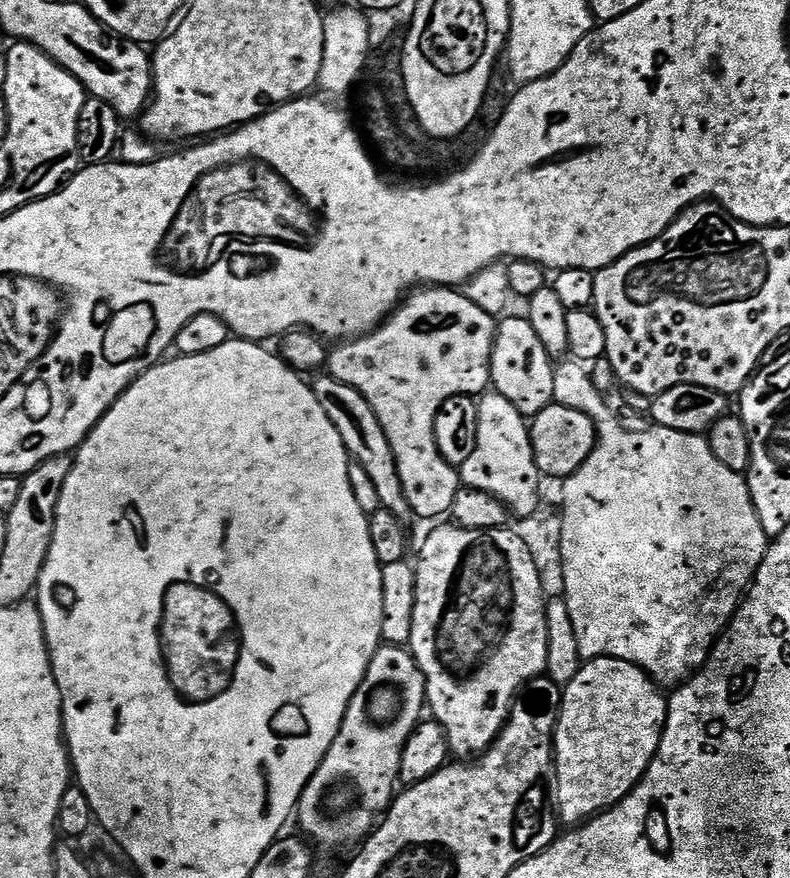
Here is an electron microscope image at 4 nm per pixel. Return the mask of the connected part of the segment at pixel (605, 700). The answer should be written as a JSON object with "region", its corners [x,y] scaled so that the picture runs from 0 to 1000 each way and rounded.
{"region":[[[757,749],[735,755],[734,762],[719,779],[713,780],[709,815],[704,820],[701,839],[701,920],[714,941],[733,941],[758,925],[776,920],[818,882],[833,850],[846,817],[842,789],[835,789],[830,776],[797,754],[782,749]]]}

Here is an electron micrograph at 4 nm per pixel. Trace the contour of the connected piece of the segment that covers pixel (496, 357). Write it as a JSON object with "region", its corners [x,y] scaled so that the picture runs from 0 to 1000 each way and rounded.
{"region":[[[643,358],[629,368],[628,388],[623,400],[623,436],[622,441],[635,453],[641,453],[663,475],[672,476],[681,473],[691,462],[701,459],[701,410],[691,403],[691,394],[686,394],[681,380],[676,380],[676,371],[662,359]]]}

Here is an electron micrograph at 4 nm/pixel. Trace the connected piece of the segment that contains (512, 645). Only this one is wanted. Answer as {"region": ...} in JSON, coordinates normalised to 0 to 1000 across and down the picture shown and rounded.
{"region":[[[576,595],[562,596],[552,599],[558,599],[558,601],[549,603],[538,613],[537,621],[532,624],[532,634],[524,638],[527,680],[523,690],[523,718],[519,719],[516,733],[522,748],[529,754],[537,769],[537,776],[539,776],[539,790],[542,792],[539,802],[544,808],[546,819],[559,827],[567,842],[568,858],[577,863],[603,863],[616,856],[618,851],[633,838],[633,833],[638,830],[638,823],[643,821],[648,802],[659,784],[665,779],[670,779],[672,774],[685,773],[694,764],[691,680],[686,672],[686,663],[681,658],[681,649],[676,646],[676,636],[671,636],[671,626],[666,626],[666,617],[661,617],[661,613],[652,604],[644,604],[642,600],[590,604]]]}

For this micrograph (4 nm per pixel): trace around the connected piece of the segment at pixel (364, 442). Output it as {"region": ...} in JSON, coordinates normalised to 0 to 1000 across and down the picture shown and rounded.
{"region":[[[414,426],[401,427],[394,434],[395,446],[408,458],[408,467],[418,475],[418,481],[433,494],[433,503],[438,508],[442,521],[468,544],[473,558],[478,558],[478,572],[484,579],[494,581],[499,590],[516,595],[523,591],[519,572],[514,572],[514,563],[509,558],[509,544],[504,544],[504,526],[499,526],[499,513],[494,513],[494,502],[489,500],[489,490],[484,490],[484,481],[478,481],[478,472],[468,467],[468,458],[448,444],[448,440],[438,440],[438,435],[428,435]]]}

